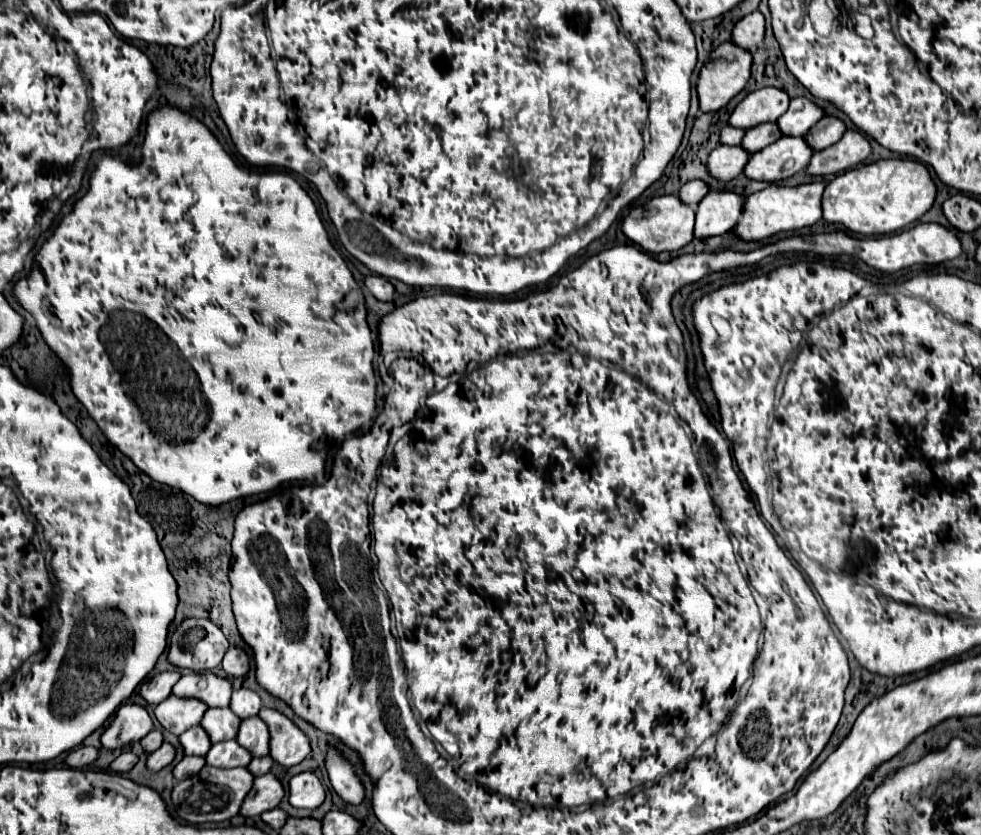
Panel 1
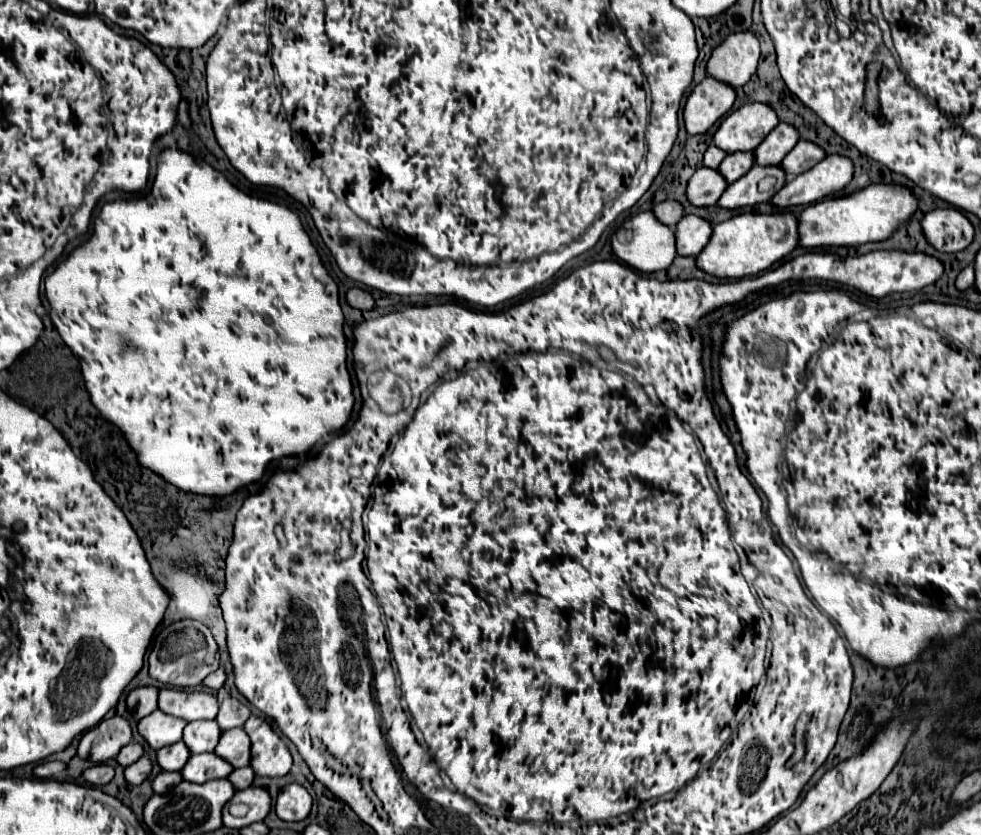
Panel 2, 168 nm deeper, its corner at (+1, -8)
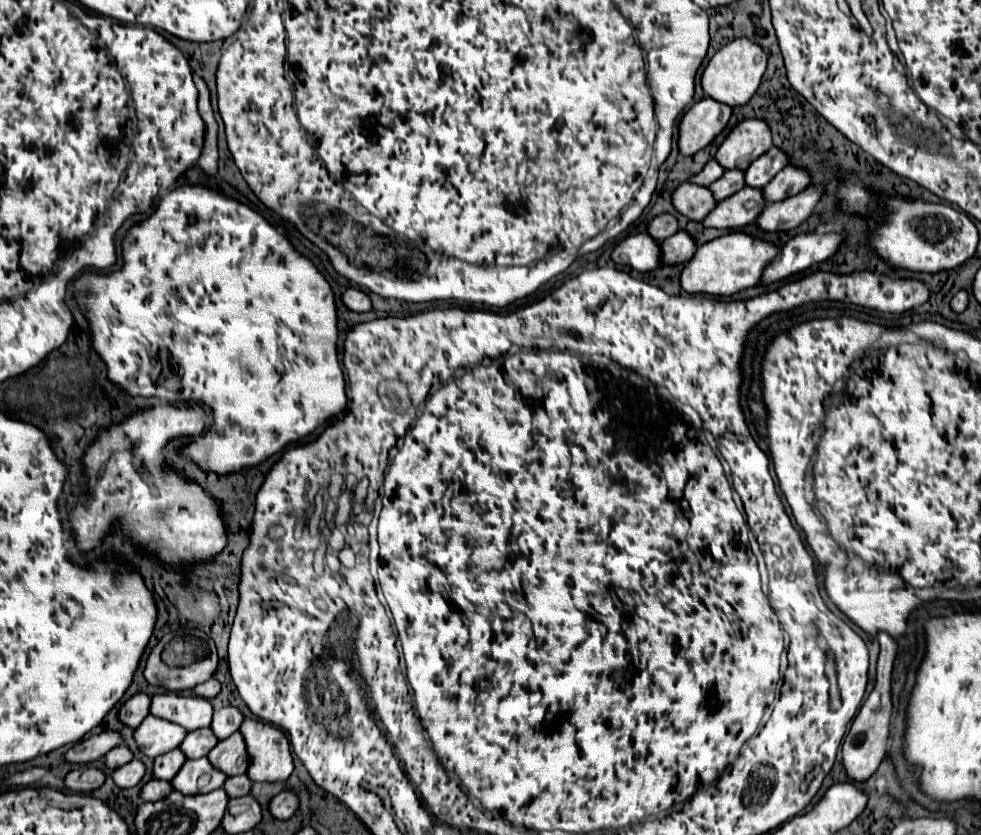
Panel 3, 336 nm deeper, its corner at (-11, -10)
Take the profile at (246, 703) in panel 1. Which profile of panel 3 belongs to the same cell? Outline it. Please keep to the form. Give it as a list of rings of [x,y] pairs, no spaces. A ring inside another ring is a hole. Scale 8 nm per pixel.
[[[225,707],[221,711],[215,711],[213,721],[211,721],[213,735],[217,739],[227,739],[231,733],[235,733],[239,729],[241,721],[243,721],[243,713],[235,707]]]

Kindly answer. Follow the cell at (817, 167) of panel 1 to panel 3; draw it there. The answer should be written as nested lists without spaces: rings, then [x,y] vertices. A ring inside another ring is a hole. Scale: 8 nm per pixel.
[[[807,187],[803,189],[803,193],[767,205],[761,211],[761,217],[755,221],[755,225],[765,233],[781,233],[795,229],[801,221],[805,221],[811,215],[819,197],[821,197],[819,187]]]

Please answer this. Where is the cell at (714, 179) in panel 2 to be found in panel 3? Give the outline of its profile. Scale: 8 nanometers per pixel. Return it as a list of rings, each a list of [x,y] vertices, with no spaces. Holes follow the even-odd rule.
[[[681,183],[671,193],[671,201],[673,201],[673,207],[691,221],[703,221],[705,213],[709,213],[713,205],[717,205],[717,201],[713,199],[707,187],[689,185],[689,183]]]

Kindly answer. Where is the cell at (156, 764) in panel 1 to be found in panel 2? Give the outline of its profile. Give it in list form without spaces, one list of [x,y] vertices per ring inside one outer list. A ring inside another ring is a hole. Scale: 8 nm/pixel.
[[[141,757],[137,763],[133,763],[133,765],[129,765],[125,769],[125,779],[131,785],[141,785],[151,775],[151,769],[153,769],[151,759],[149,757]]]

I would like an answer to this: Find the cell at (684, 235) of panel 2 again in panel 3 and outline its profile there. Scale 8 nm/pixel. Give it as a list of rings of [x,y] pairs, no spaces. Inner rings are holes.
[[[679,231],[673,237],[667,237],[659,245],[661,245],[661,265],[687,263],[697,251],[693,237],[685,231]]]

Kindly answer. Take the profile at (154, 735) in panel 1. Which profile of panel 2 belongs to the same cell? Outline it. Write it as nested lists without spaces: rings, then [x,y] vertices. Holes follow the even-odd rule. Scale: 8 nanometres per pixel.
[[[129,743],[129,745],[125,745],[125,747],[121,749],[121,753],[117,755],[117,761],[119,761],[119,765],[127,767],[129,763],[135,763],[135,761],[141,759],[143,755],[145,755],[143,745],[139,745],[139,743]]]

